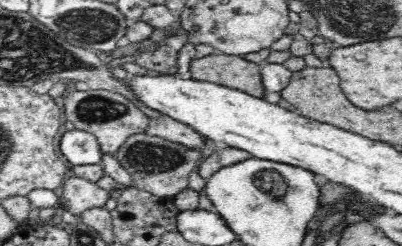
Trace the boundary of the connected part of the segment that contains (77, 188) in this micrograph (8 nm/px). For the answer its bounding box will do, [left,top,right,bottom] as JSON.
[59,175,110,222]

